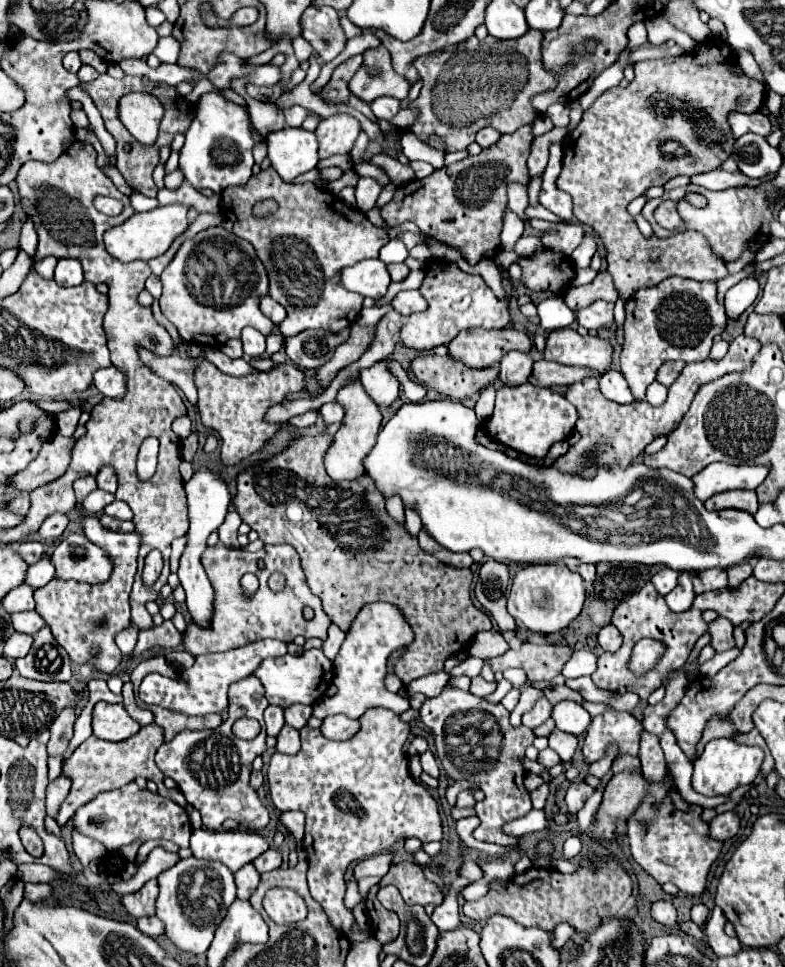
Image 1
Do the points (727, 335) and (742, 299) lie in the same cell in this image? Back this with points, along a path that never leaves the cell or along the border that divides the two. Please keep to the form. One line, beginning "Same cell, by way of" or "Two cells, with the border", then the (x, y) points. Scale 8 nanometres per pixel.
Two cells, with the border (728, 317), (733, 320), (737, 319), (759, 299)

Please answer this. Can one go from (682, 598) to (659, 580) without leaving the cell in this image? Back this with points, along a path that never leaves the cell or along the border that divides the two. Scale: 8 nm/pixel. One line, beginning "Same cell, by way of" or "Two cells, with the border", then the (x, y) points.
Two cells, with the border (665, 597), (678, 584), (678, 577), (680, 571)

